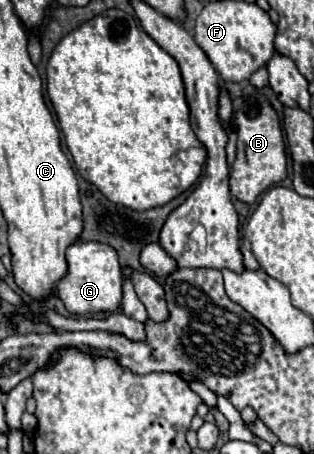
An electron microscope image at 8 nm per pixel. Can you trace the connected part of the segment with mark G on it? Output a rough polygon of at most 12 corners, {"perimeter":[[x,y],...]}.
{"perimeter":[[74,242],[56,294],[72,314],[114,312],[122,268],[112,246]]}

